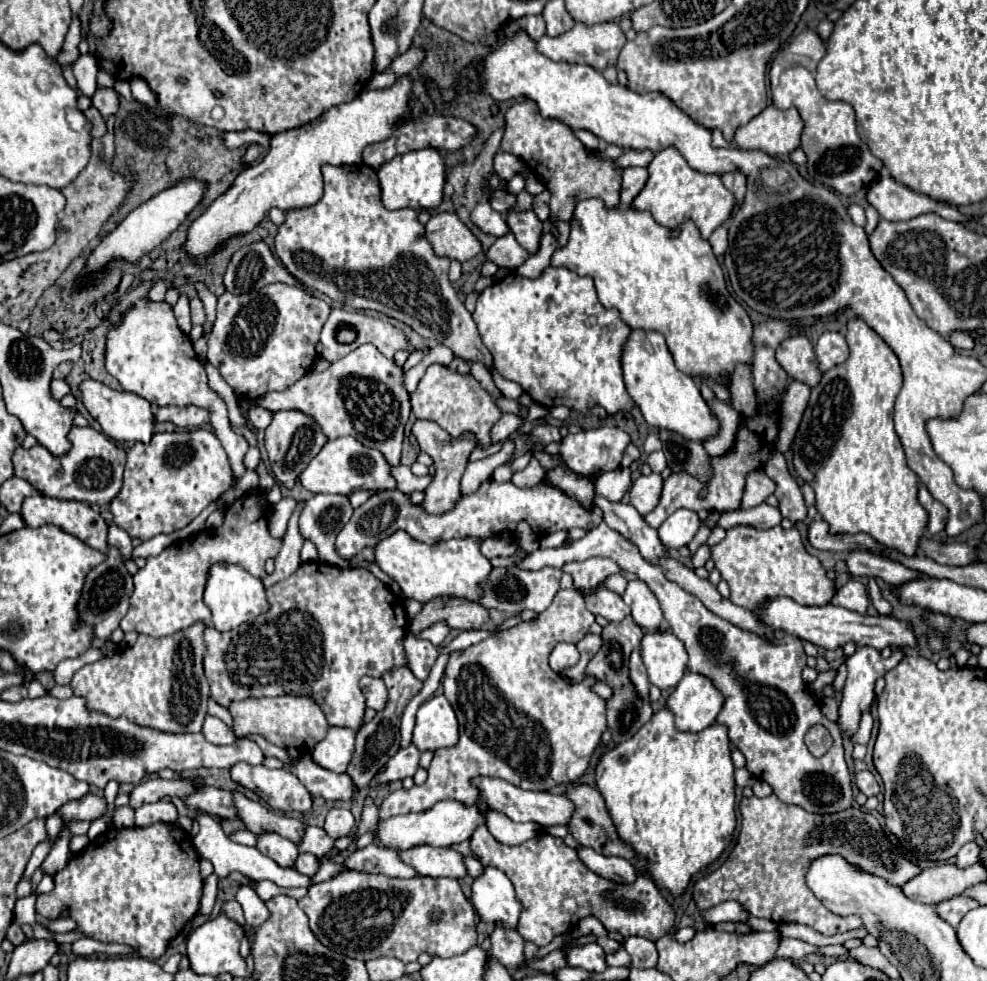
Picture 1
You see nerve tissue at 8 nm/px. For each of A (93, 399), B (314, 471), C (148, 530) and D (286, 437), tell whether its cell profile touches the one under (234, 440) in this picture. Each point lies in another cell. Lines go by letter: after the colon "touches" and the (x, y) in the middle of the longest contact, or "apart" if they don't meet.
A: touches (141, 397)
B: apart
C: touches (224, 450)
D: apart

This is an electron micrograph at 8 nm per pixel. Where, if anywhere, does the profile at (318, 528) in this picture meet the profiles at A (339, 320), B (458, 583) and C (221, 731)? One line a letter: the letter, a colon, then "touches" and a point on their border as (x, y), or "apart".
A: apart
B: touches (390, 577)
C: apart

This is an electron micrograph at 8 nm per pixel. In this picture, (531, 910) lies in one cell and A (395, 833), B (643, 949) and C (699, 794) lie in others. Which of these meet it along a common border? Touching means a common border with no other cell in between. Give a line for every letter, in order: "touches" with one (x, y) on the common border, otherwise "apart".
A: touches (475, 830)
B: touches (641, 937)
C: touches (654, 883)

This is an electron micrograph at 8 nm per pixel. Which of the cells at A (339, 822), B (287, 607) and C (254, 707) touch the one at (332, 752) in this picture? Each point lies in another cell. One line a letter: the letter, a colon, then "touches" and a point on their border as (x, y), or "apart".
A: apart
B: touches (345, 727)
C: touches (320, 741)

